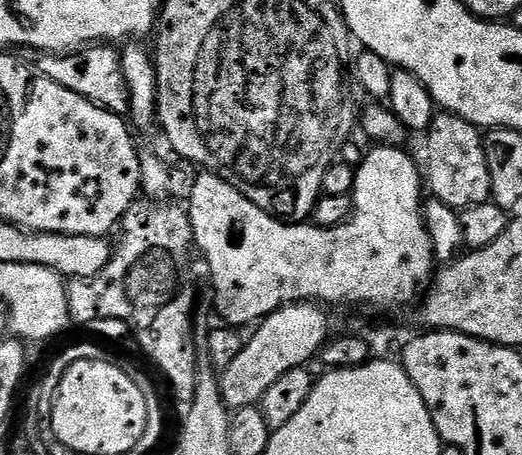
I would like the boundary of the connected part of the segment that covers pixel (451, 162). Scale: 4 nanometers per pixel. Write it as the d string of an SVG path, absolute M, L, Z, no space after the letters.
M443 111L436 115L431 128L425 134L425 140L427 140L425 185L434 200L445 203L450 209L456 211L471 209L474 205L483 205L492 200L491 176L489 175L489 163L485 159L485 151L483 150L483 139L484 134L476 126L461 119L456 113Z

